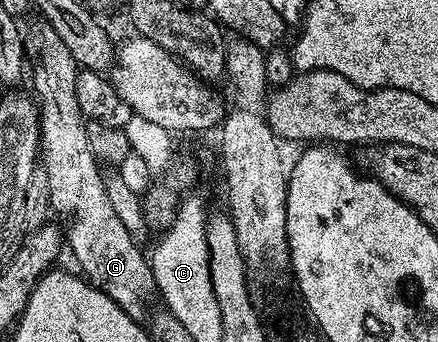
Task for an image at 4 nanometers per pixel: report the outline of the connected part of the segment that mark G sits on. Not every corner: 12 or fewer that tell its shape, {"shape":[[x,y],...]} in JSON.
{"shape":[[43,17],[23,36],[51,210],[83,278],[132,319],[158,295],[110,206],[76,61]]}

